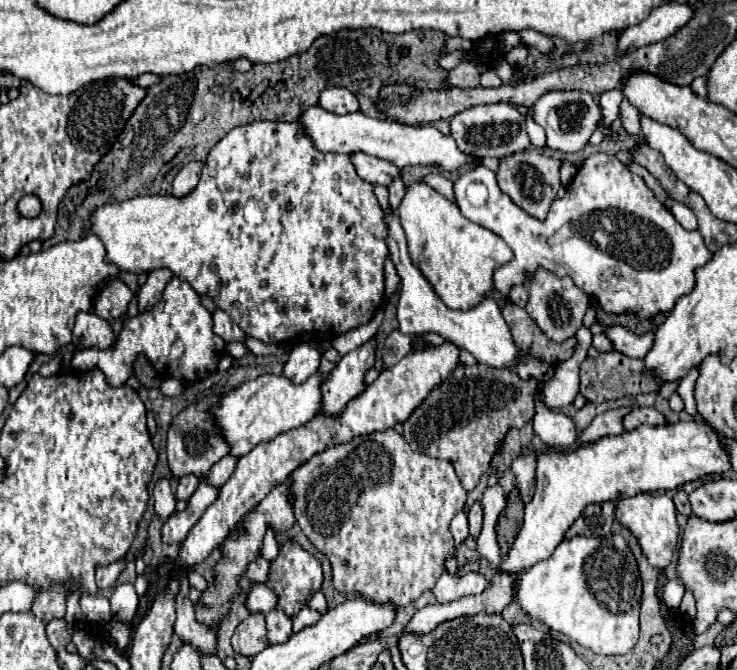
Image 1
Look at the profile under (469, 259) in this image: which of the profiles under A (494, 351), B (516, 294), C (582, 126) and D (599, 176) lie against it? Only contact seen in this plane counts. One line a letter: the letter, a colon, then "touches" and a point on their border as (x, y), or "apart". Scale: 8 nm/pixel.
A: touches (425, 276)
B: apart
C: apart
D: touches (493, 233)

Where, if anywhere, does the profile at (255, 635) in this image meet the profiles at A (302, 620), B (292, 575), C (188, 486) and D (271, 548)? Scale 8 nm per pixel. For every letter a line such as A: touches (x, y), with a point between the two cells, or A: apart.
A: apart
B: apart
C: apart
D: apart

